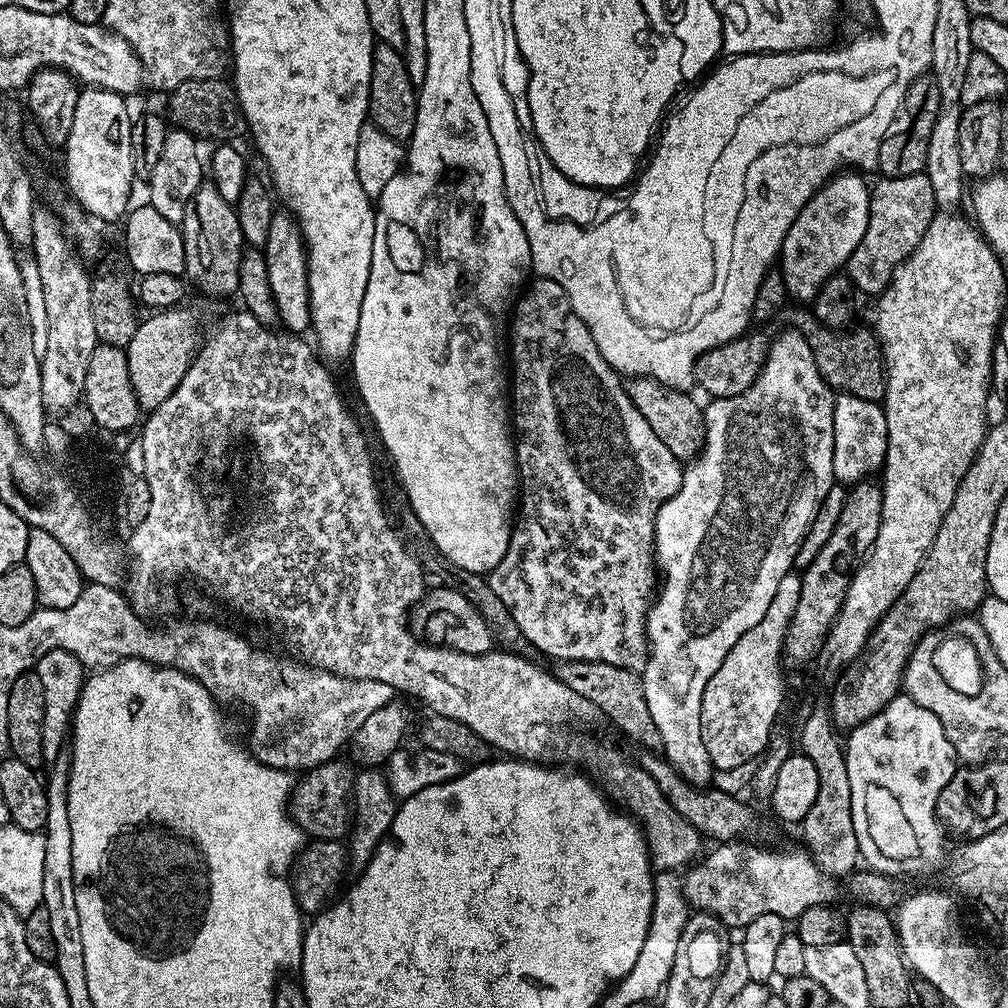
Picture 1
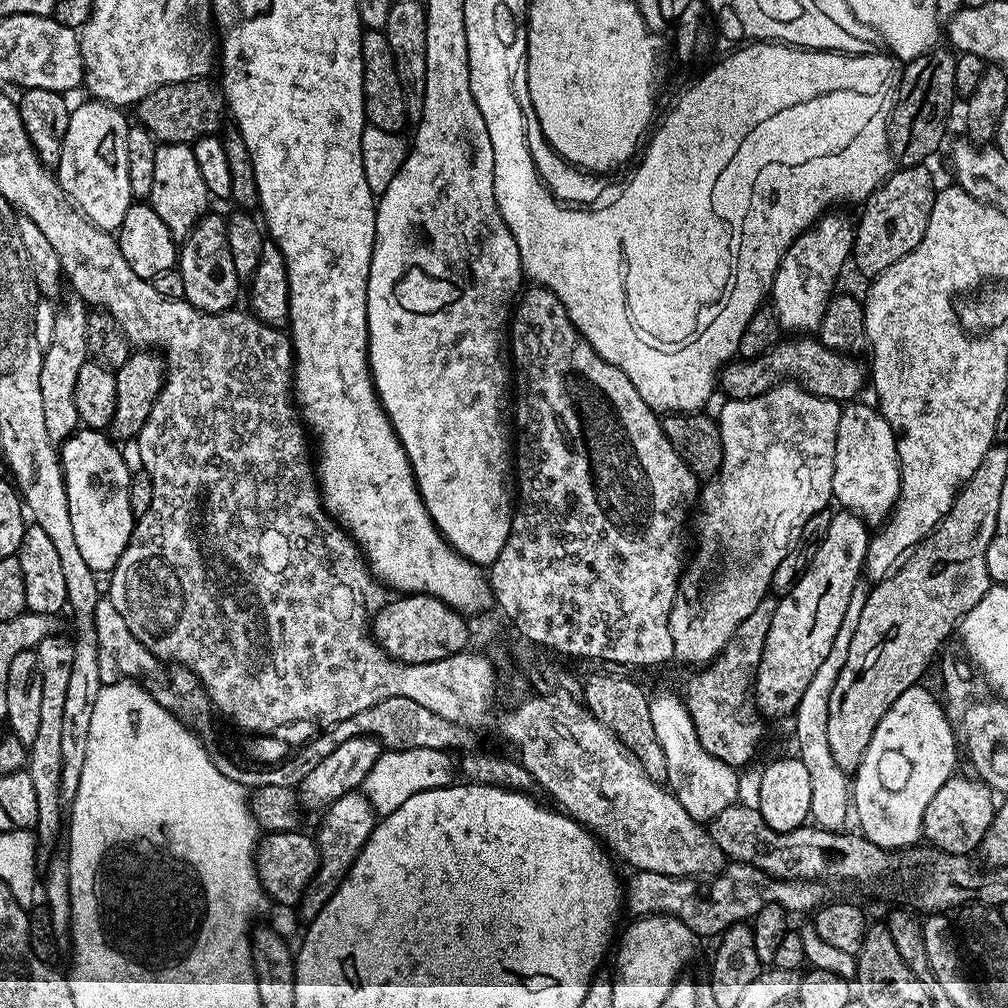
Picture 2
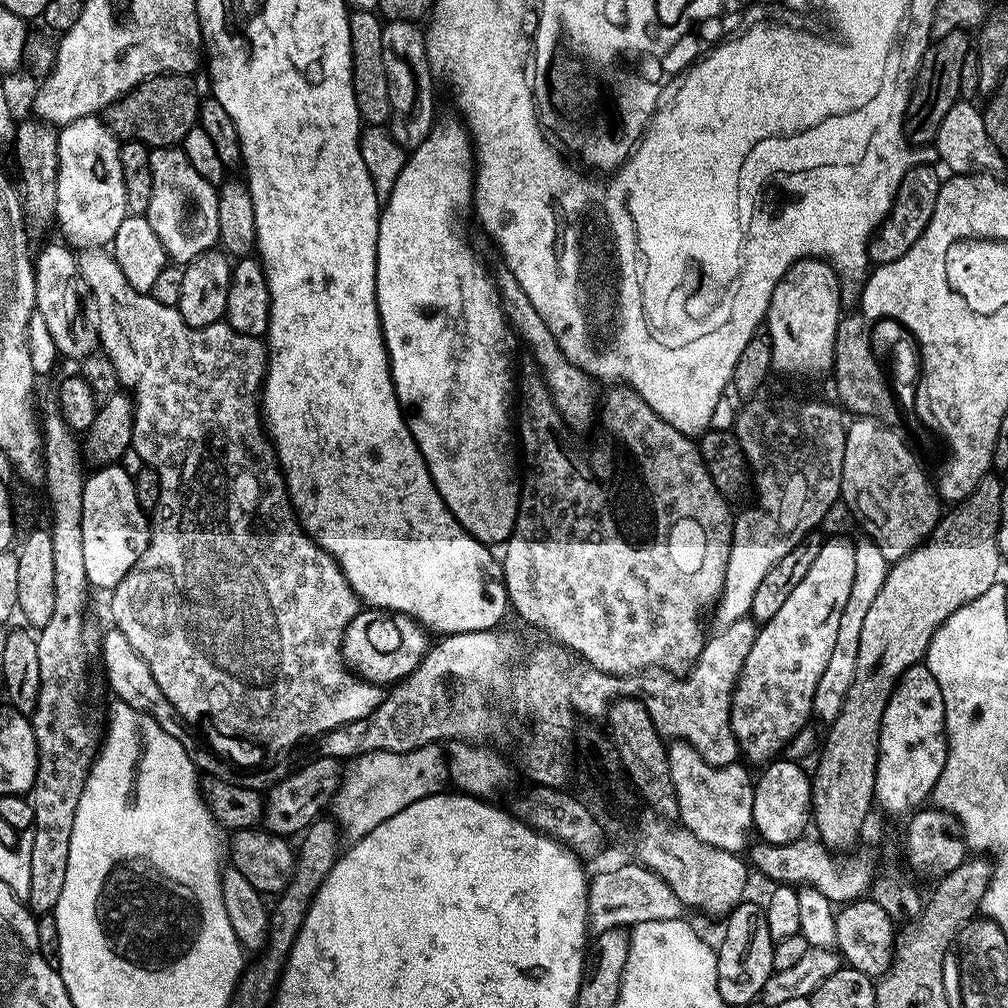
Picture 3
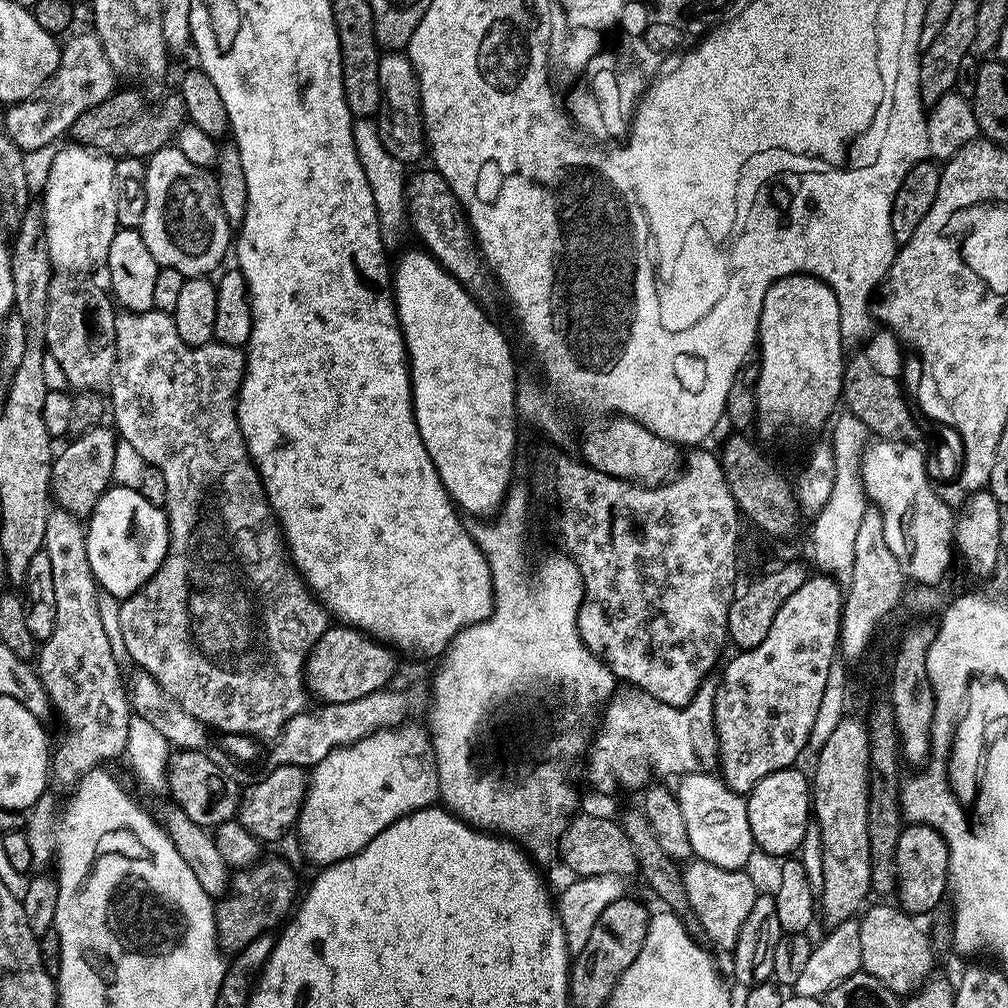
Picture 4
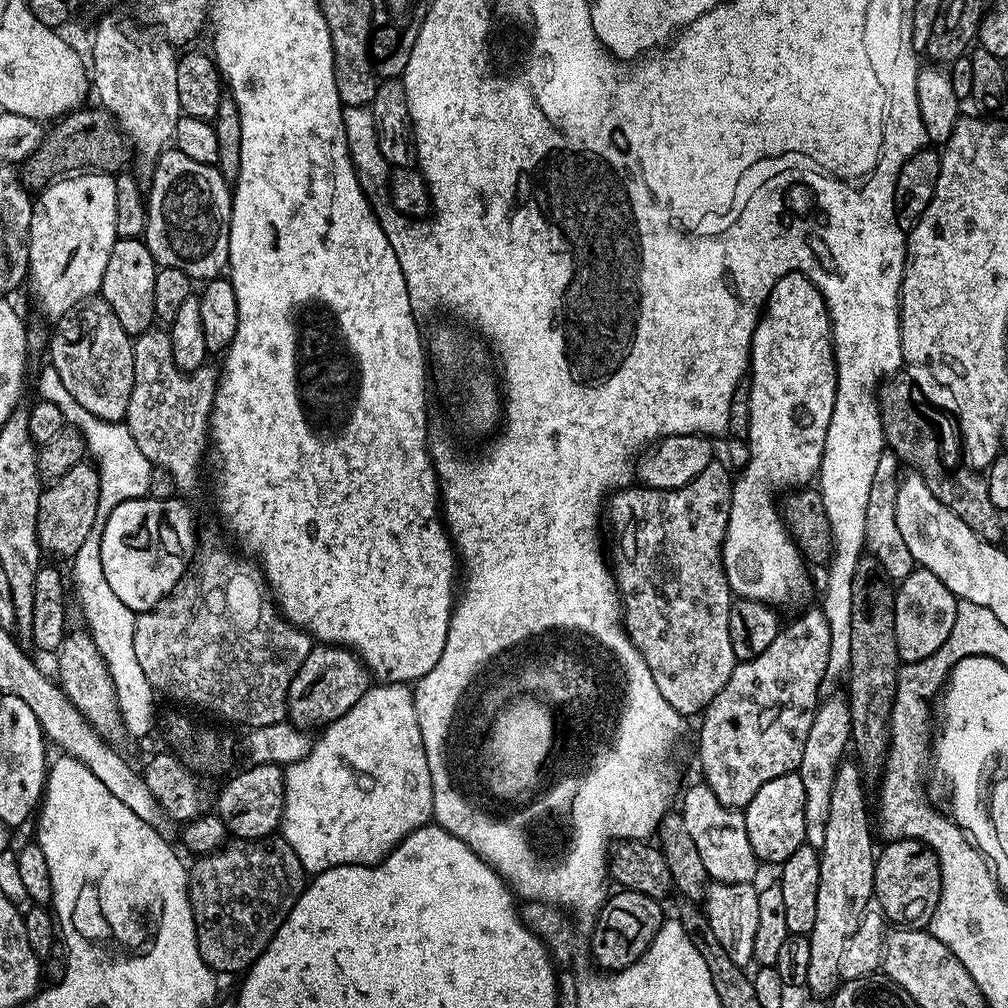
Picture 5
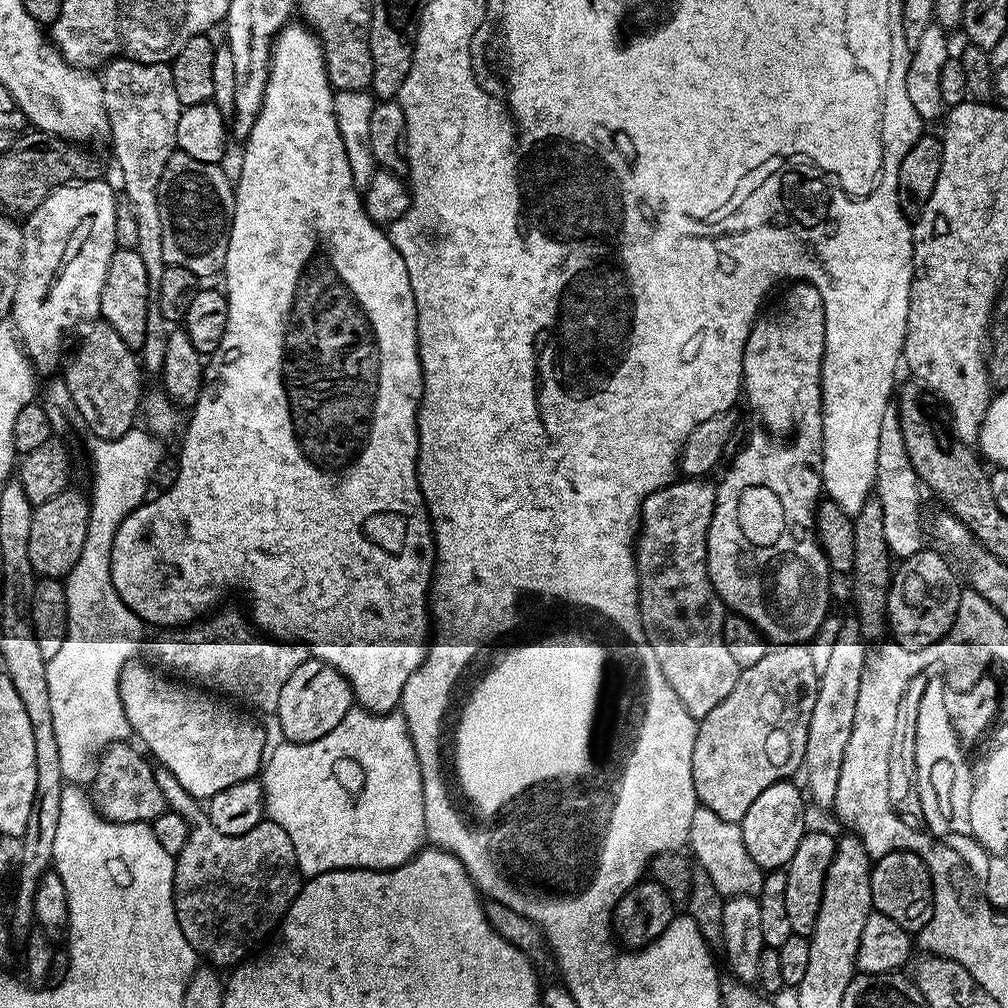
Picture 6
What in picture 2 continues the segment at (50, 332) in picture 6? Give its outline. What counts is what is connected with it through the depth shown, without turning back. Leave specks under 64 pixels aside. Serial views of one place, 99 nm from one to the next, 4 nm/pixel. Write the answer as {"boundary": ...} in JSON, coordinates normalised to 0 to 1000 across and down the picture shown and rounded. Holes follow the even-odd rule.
{"boundary":[[[87,97],[84,103],[70,108],[65,137],[58,164],[58,178],[72,202],[99,226],[118,227],[125,208],[133,200],[125,161],[125,133],[129,120],[113,103]]]}

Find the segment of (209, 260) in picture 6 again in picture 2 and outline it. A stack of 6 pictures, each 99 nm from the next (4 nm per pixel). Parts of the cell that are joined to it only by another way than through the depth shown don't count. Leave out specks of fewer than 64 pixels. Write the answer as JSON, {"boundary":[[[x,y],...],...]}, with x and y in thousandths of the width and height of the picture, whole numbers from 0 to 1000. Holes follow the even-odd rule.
{"boundary":[[[159,143],[153,153],[153,188],[149,195],[152,208],[165,220],[173,236],[182,236],[190,231],[190,225],[207,209],[208,195],[204,181],[196,170],[196,161],[186,143]]]}

